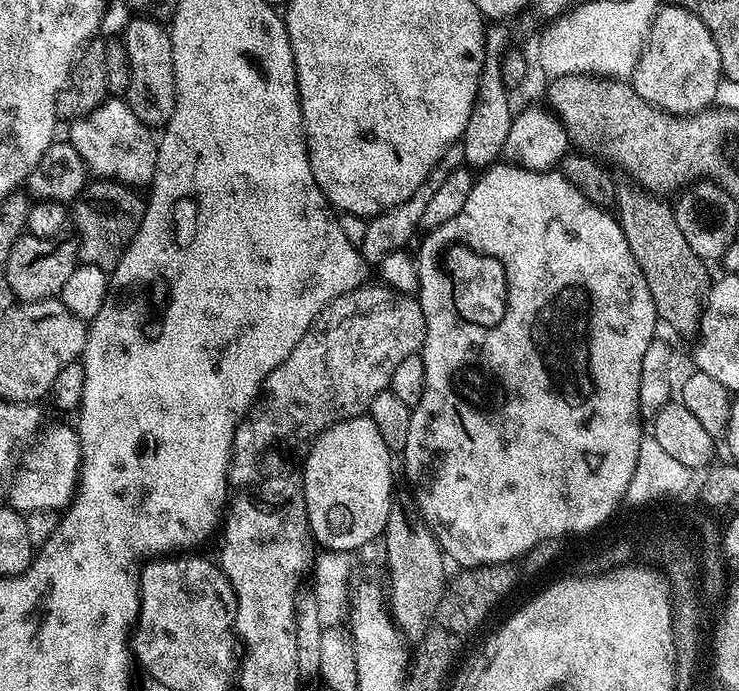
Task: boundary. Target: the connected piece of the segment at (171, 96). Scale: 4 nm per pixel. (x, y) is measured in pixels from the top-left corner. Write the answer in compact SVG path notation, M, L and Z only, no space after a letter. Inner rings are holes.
M139 14L131 17L133 20L124 28L122 43L128 55L130 74L130 86L126 102L130 110L140 121L149 126L163 126L168 123L169 118L174 114L174 102L176 101L176 83L174 82L174 62L172 61L172 34L161 21L154 20L150 16Z

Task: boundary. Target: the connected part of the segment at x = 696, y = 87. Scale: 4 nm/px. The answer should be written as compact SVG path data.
M661 7L652 20L652 31L630 83L651 108L670 116L689 117L713 107L722 73L718 46L700 19L684 8Z

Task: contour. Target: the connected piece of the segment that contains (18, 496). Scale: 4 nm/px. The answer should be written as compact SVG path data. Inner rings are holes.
M56 428L49 436L43 436L39 437L40 445L29 454L24 469L11 477L12 489L8 492L7 503L17 512L27 514L38 510L50 510L59 513L67 509L78 491L82 459L77 429Z

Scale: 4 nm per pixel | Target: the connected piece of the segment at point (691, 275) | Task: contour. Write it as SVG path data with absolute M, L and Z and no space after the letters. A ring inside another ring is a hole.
M617 183L614 212L630 246L630 254L634 254L646 278L646 286L650 286L650 298L654 298L657 317L676 332L691 333L699 323L700 310L710 287L709 265L690 250L678 227L673 205L644 185L629 183Z

